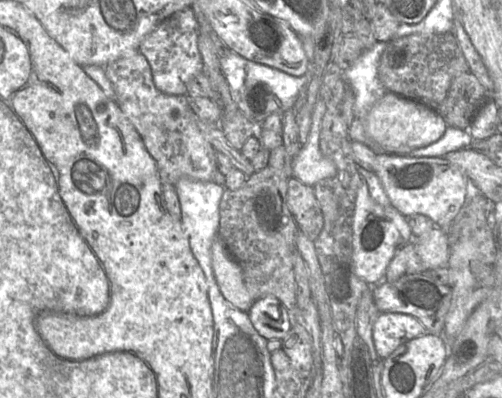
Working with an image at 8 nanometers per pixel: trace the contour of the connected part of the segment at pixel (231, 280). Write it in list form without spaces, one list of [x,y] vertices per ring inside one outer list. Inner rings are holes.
[[[219,237],[213,243],[211,259],[214,275],[223,296],[233,306],[248,314],[259,298],[254,298],[247,289],[240,265]]]

